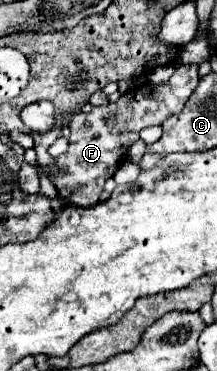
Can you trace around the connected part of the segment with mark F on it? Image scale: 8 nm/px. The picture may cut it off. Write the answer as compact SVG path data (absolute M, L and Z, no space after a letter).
M178 66L172 78L166 84L144 84L120 98L118 102L112 102L108 106L94 108L90 114L76 114L70 122L70 138L68 138L68 150L56 158L58 170L54 172L54 186L60 196L66 198L66 202L76 204L76 206L94 206L100 200L100 192L104 190L104 182L114 176L120 160L127 156L128 146L132 142L140 139L140 131L146 126L156 126L162 124L166 118L174 116L176 112L182 110L190 94L194 92L194 86L198 86L198 66Z

